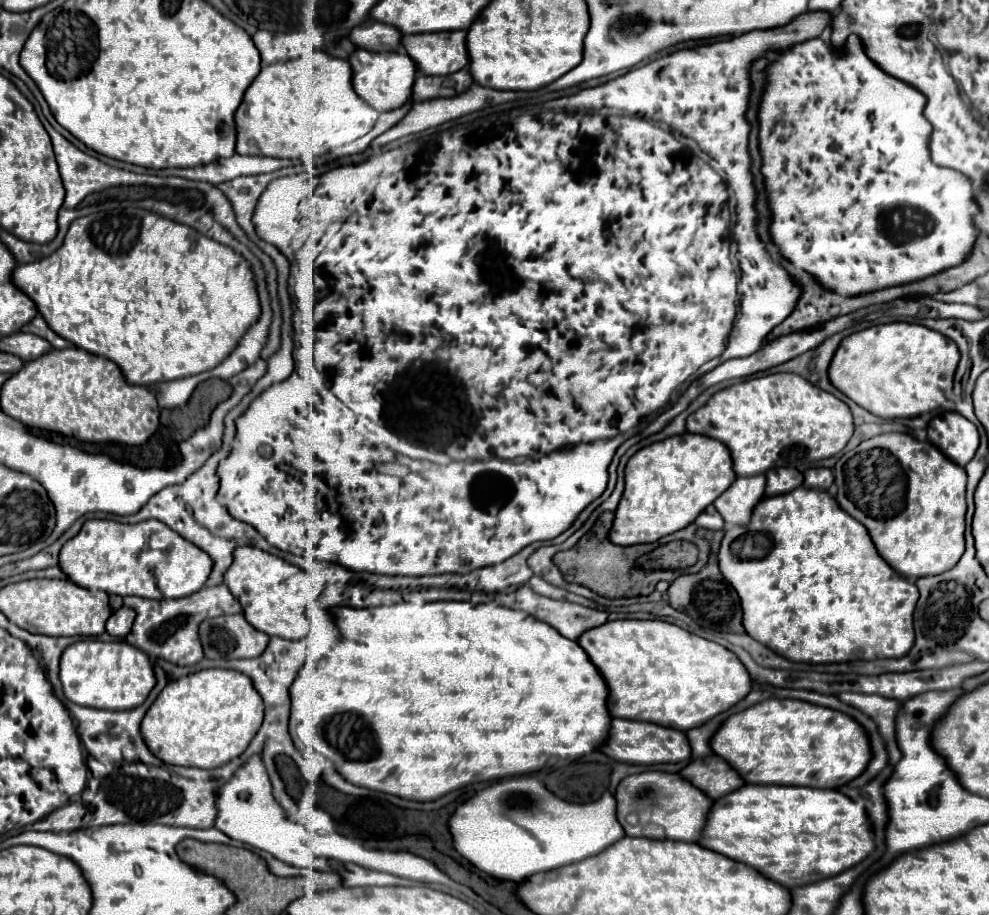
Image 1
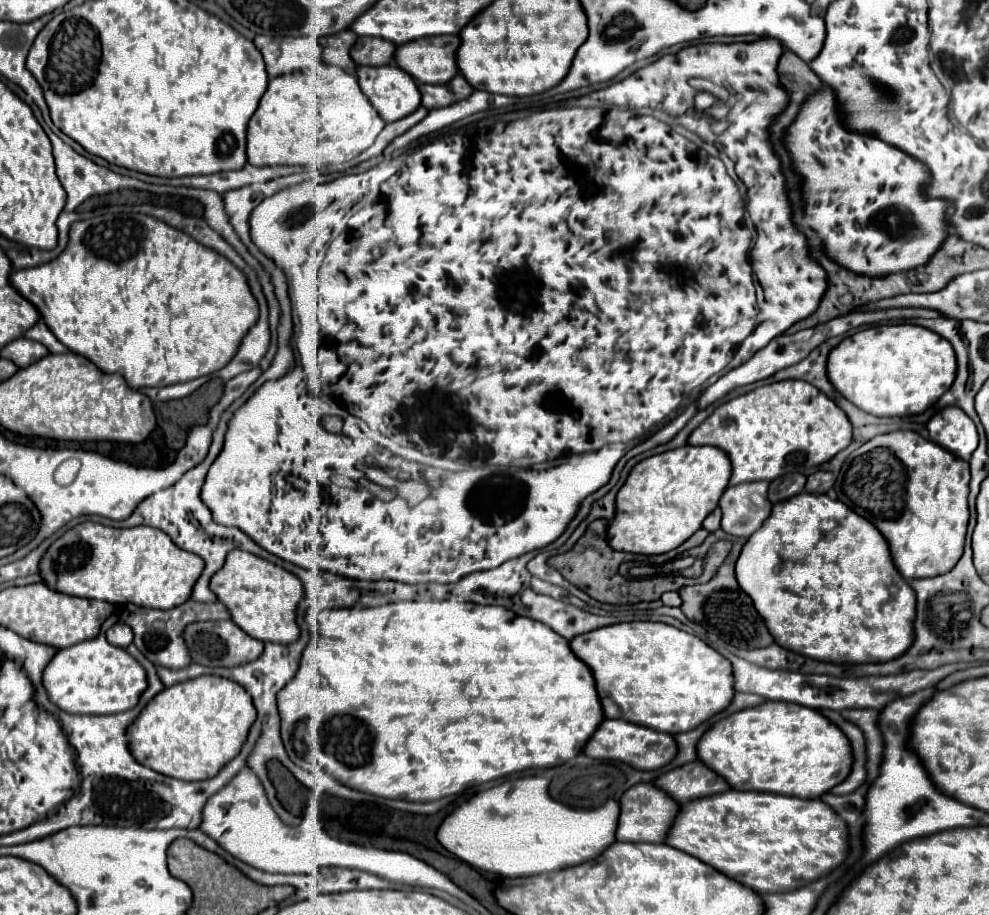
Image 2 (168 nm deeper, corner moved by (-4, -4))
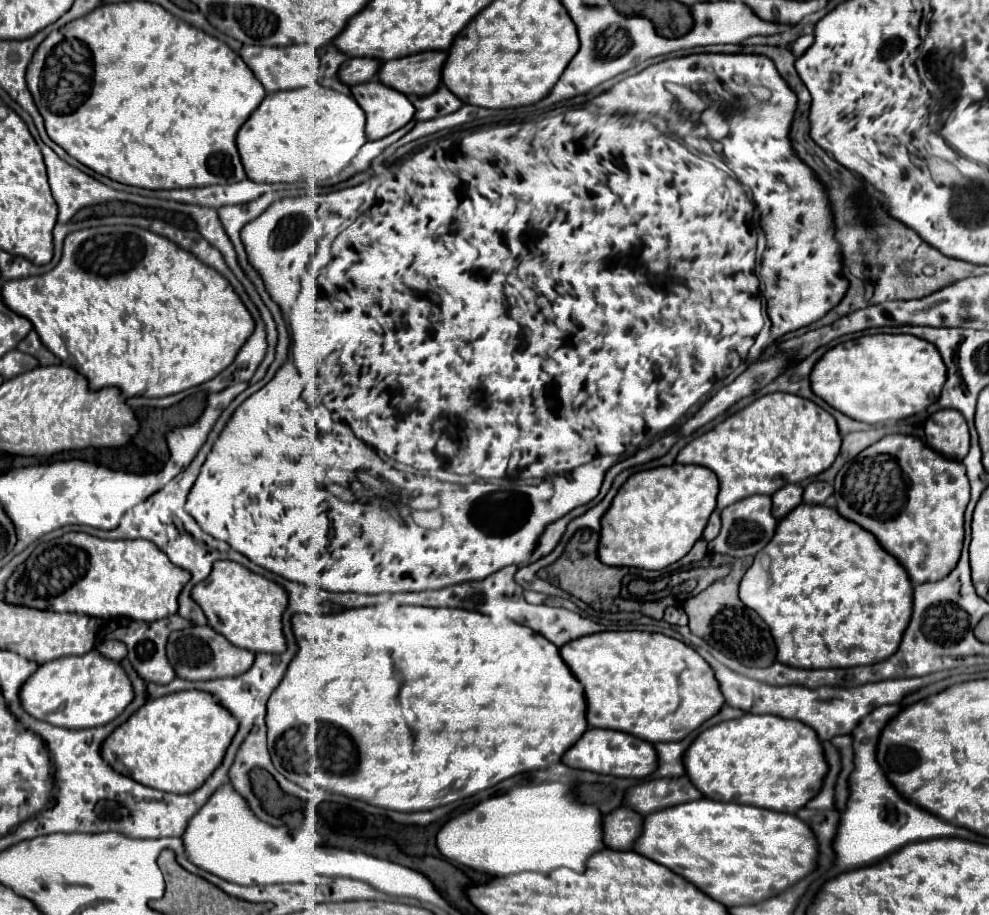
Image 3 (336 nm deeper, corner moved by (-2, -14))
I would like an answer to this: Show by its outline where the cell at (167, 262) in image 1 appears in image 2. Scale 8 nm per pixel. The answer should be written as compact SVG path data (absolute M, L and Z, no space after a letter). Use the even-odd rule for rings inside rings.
M106 213L100 217L86 219L86 221L76 221L70 227L68 247L62 251L60 257L56 257L50 263L32 267L32 269L14 271L10 275L10 283L22 297L26 297L40 311L48 329L58 337L60 343L64 343L70 351L84 355L86 359L96 363L100 371L120 373L132 389L166 387L166 385L174 385L174 383L186 383L186 381L192 381L192 379L198 379L202 375L210 375L210 373L222 369L236 355L236 349L238 349L242 337L248 333L248 329L258 321L258 303L248 287L244 273L236 265L232 265L226 257L220 257L220 253L216 253L214 249L200 245L190 235L186 235L150 215L140 215L140 213L122 213L118 217L112 217L112 213Z

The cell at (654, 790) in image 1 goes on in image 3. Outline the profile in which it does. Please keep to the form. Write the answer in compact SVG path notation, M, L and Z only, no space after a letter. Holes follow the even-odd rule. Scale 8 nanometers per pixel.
M618 807L602 821L602 841L610 849L628 851L638 839L642 829L642 817L628 807Z

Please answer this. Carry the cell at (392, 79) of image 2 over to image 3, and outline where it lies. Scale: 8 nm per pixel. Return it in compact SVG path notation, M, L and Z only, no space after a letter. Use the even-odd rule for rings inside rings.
M376 79L354 85L352 95L366 113L368 141L376 141L394 133L414 117L414 105L408 101L408 97Z

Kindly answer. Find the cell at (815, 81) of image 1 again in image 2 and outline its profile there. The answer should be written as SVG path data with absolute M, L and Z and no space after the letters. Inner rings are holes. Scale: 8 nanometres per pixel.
M828 85L802 103L796 121L786 129L784 147L790 153L794 173L802 179L804 215L820 235L824 253L828 253L832 261L838 261L838 265L844 265L844 269L864 273L866 277L888 277L888 273L918 269L920 265L928 265L928 257L932 257L944 243L944 237L948 237L948 229L952 229L948 225L948 209L952 209L952 203L948 205L944 199L928 197L932 179L928 167L878 137L848 129L838 109L838 97Z

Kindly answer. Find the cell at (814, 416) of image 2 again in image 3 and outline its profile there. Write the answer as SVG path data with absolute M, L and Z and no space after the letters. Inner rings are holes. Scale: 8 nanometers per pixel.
M768 393L760 399L756 399L752 405L744 407L742 411L726 417L722 423L718 423L712 431L696 437L690 441L676 457L676 463L682 465L702 465L716 473L720 481L720 493L718 493L718 505L716 509L722 511L730 503L736 503L738 499L750 497L750 495L774 495L784 485L800 483L808 477L814 477L828 469L838 451L840 451L842 437L838 433L838 427L834 423L834 417L826 413L816 403L810 403L798 395L792 393Z

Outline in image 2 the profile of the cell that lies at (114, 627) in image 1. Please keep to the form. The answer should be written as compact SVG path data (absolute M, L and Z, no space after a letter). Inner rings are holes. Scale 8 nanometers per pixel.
M116 623L106 631L106 639L116 647L128 647L132 643L132 629L126 623Z

